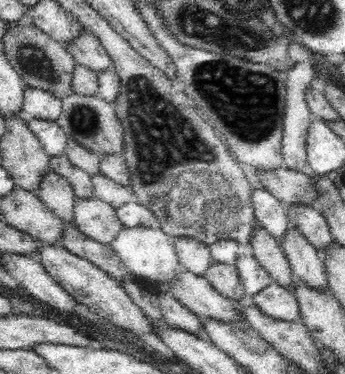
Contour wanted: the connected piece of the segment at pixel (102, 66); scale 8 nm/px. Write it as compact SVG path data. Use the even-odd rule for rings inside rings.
M86 29L80 31L80 35L76 35L76 39L66 45L66 49L74 56L77 65L82 65L92 71L106 71L114 66L102 42L93 32Z

